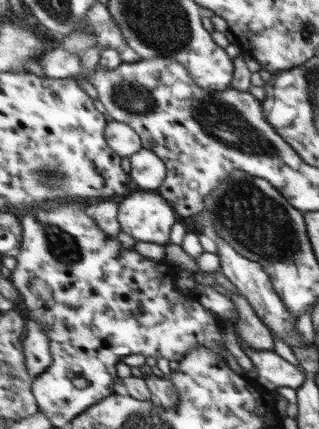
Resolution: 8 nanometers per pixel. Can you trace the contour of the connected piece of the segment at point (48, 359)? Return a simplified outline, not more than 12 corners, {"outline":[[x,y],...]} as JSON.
{"outline":[[27,318],[25,339],[31,375],[46,373],[54,363],[52,340],[40,322]]}

